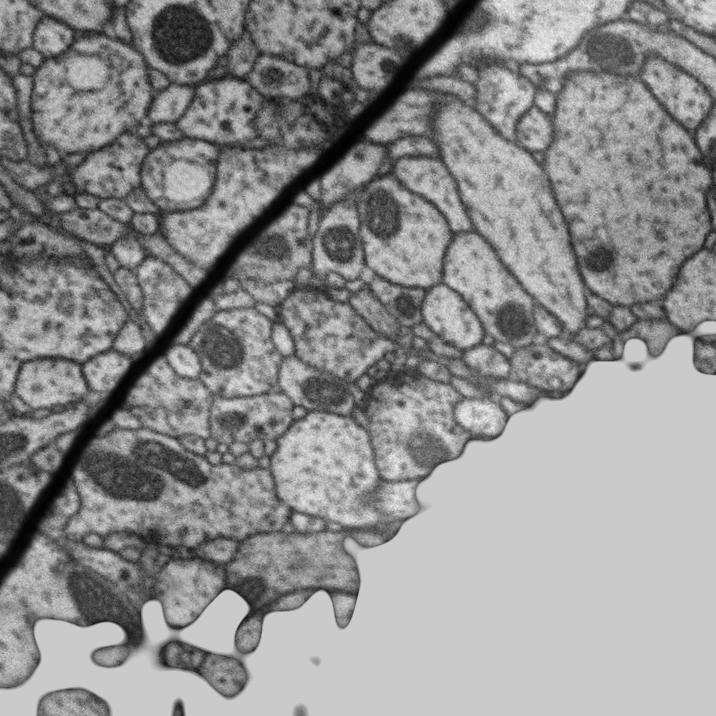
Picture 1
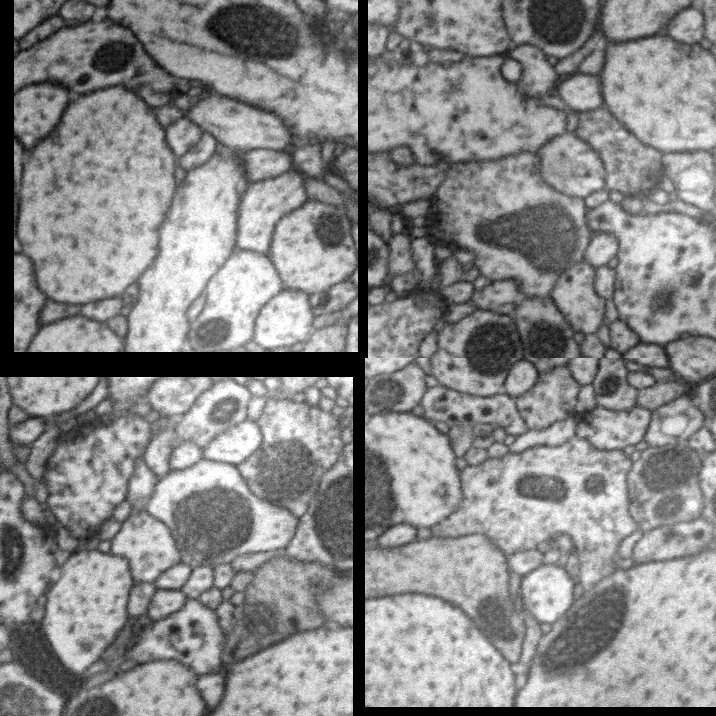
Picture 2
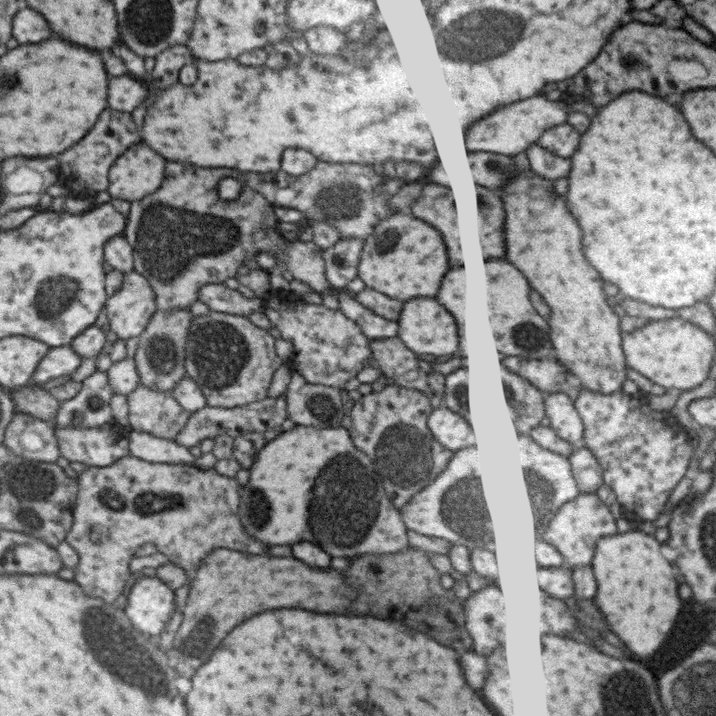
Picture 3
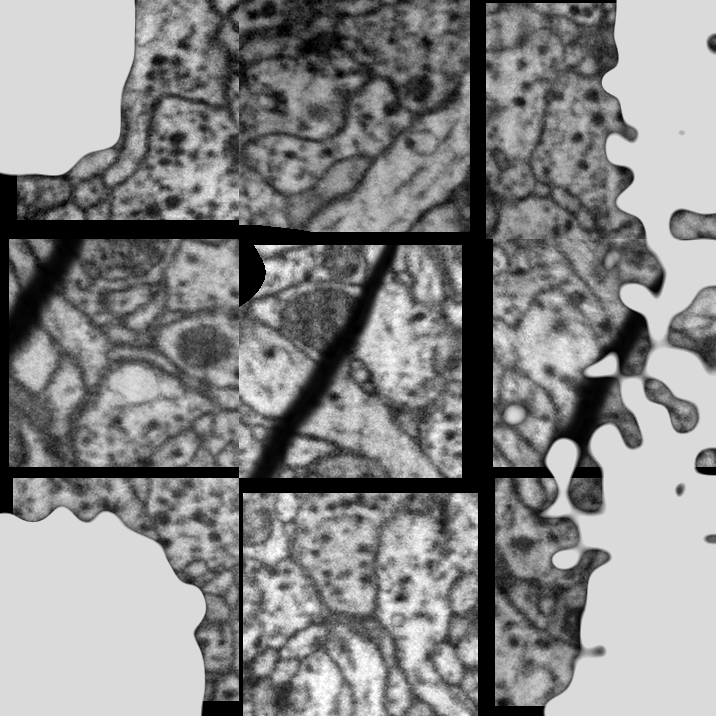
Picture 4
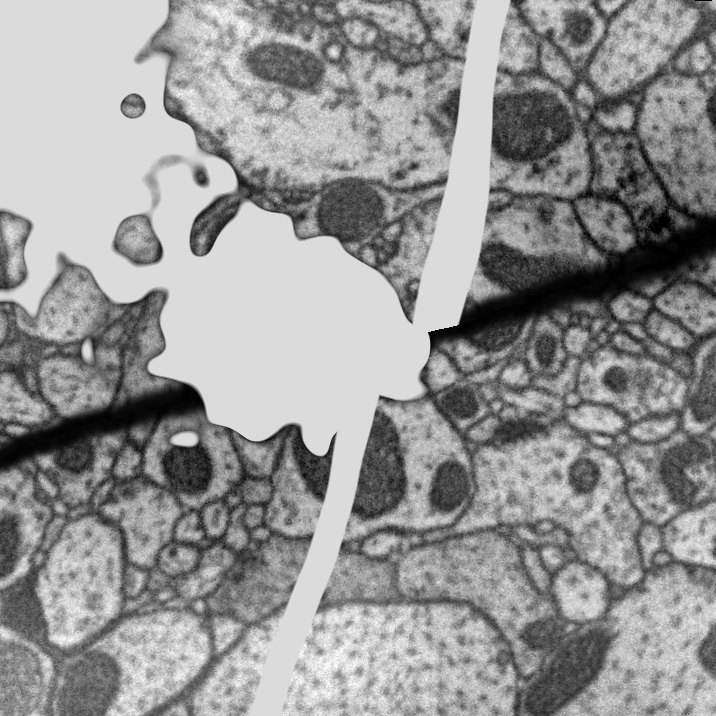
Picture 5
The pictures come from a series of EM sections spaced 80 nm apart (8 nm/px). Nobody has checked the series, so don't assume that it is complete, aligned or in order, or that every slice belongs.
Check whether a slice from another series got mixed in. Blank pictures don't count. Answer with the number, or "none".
4

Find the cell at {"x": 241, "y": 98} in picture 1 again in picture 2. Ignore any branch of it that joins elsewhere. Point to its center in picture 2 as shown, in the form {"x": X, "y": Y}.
{"x": 539, "y": 79}

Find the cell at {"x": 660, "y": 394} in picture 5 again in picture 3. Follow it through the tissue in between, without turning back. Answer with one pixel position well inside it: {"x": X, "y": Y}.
{"x": 91, "y": 408}

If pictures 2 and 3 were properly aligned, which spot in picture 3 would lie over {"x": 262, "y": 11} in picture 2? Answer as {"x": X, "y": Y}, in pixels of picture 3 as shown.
{"x": 482, "y": 14}

